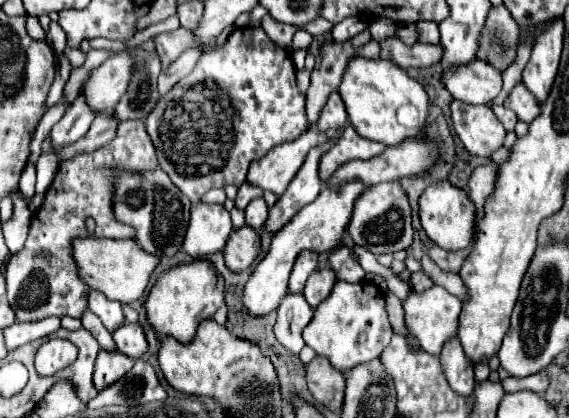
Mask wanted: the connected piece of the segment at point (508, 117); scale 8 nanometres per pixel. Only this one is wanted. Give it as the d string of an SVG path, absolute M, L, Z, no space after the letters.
M495 106L495 108L493 108L493 112L495 112L495 116L503 122L503 126L505 126L505 130L507 130L507 132L513 132L513 130L515 130L517 116L515 116L515 112L513 112L513 110L507 110L505 106Z

